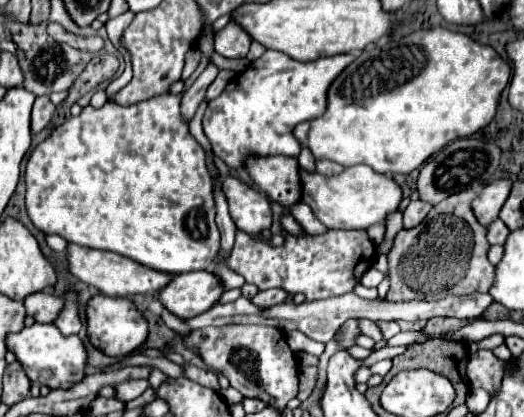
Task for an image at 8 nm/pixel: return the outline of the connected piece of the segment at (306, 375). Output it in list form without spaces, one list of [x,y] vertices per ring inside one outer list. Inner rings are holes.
[[[305,367],[305,369],[301,371],[299,379],[301,379],[301,385],[299,385],[299,395],[297,395],[297,399],[303,399],[303,401],[305,401],[305,399],[311,395],[313,387],[315,387],[317,367]]]

